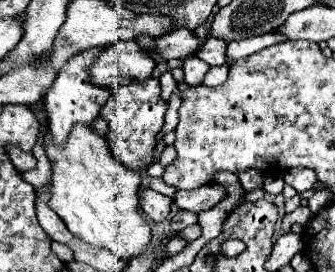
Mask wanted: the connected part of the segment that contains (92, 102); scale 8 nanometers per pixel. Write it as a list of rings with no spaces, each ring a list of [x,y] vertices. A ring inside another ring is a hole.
[[[88,49],[88,51],[82,51],[82,53],[74,55],[74,57],[70,57],[62,65],[62,69],[58,71],[52,87],[48,89],[48,93],[44,97],[44,107],[46,107],[46,113],[48,113],[50,135],[52,135],[54,145],[58,145],[58,147],[62,147],[68,141],[68,135],[70,135],[70,131],[72,131],[72,127],[76,123],[82,123],[82,125],[90,127],[94,123],[94,119],[98,117],[100,109],[106,105],[106,101],[110,97],[108,89],[90,85],[90,77],[88,77],[88,69],[90,69],[90,65],[94,63],[94,57],[100,51],[102,49]]]

